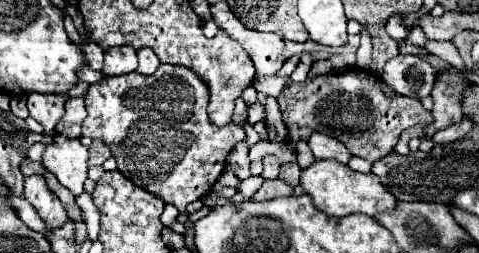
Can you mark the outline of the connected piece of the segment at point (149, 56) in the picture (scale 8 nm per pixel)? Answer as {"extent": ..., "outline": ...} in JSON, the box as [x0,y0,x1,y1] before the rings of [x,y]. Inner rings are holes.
{"extent":[137,48,161,76],"outline":[[[141,48],[141,50],[137,50],[137,56],[139,56],[139,68],[137,68],[137,72],[145,74],[145,76],[153,74],[153,72],[157,70],[157,66],[161,64],[159,58],[155,56],[155,52],[153,52],[151,48]]]}

